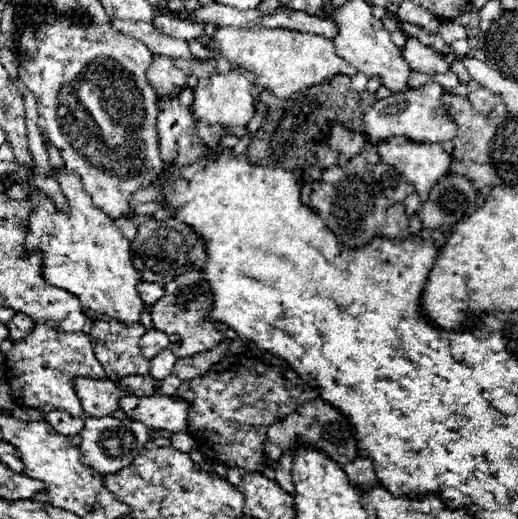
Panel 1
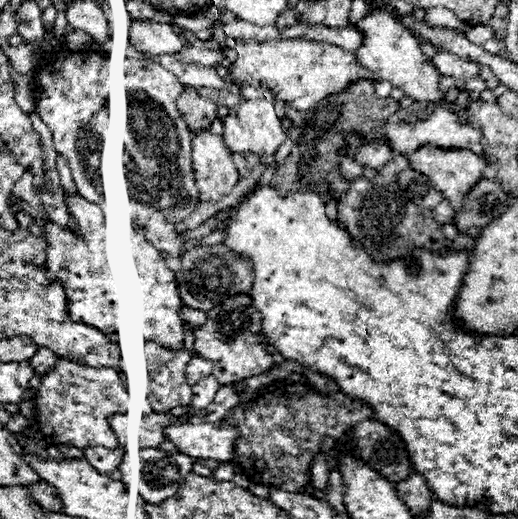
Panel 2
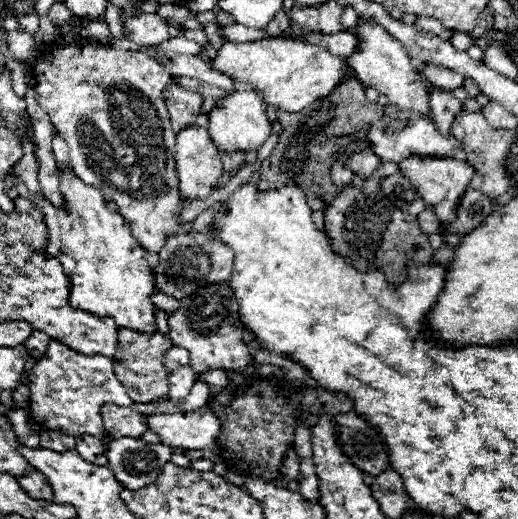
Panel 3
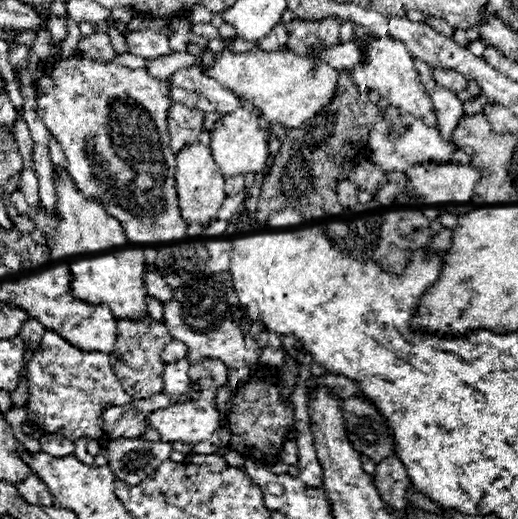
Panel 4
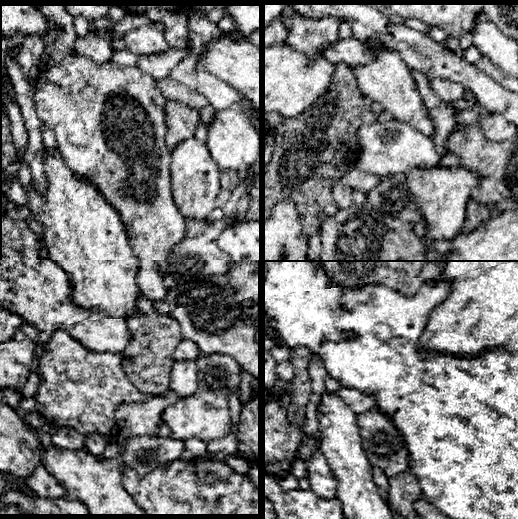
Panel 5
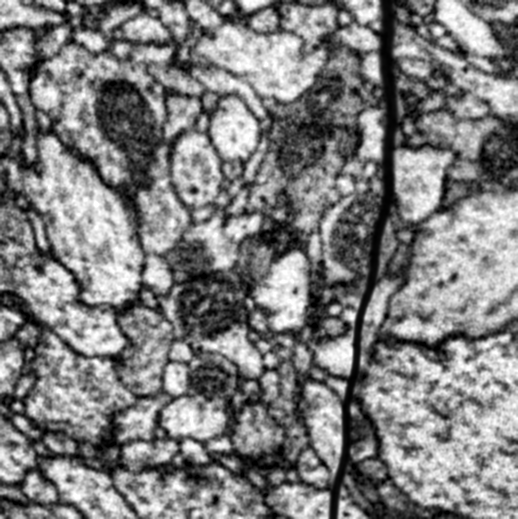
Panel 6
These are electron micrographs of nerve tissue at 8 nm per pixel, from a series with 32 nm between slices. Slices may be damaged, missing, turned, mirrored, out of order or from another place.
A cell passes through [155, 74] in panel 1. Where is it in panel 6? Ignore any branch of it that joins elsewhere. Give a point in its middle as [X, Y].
[183, 112]

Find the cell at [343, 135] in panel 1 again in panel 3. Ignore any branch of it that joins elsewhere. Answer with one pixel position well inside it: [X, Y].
[363, 162]

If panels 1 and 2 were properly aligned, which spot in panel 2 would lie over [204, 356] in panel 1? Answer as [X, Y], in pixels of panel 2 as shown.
[248, 382]

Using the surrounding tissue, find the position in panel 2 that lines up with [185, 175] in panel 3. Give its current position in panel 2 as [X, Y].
[205, 185]

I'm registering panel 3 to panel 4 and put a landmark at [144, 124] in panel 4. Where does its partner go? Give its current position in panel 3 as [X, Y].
[145, 110]

